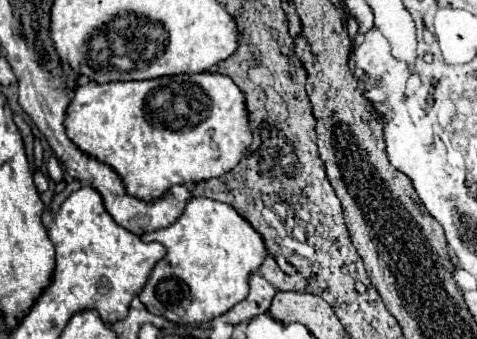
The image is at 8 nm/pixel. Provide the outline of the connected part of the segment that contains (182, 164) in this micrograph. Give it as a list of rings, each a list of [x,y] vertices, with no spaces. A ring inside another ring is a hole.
[[[219,73],[171,75],[105,85],[87,83],[75,89],[75,97],[67,105],[65,131],[85,155],[109,165],[121,177],[125,191],[141,201],[157,201],[171,185],[199,183],[225,175],[241,161],[245,149],[251,145],[245,97],[229,77]]]

